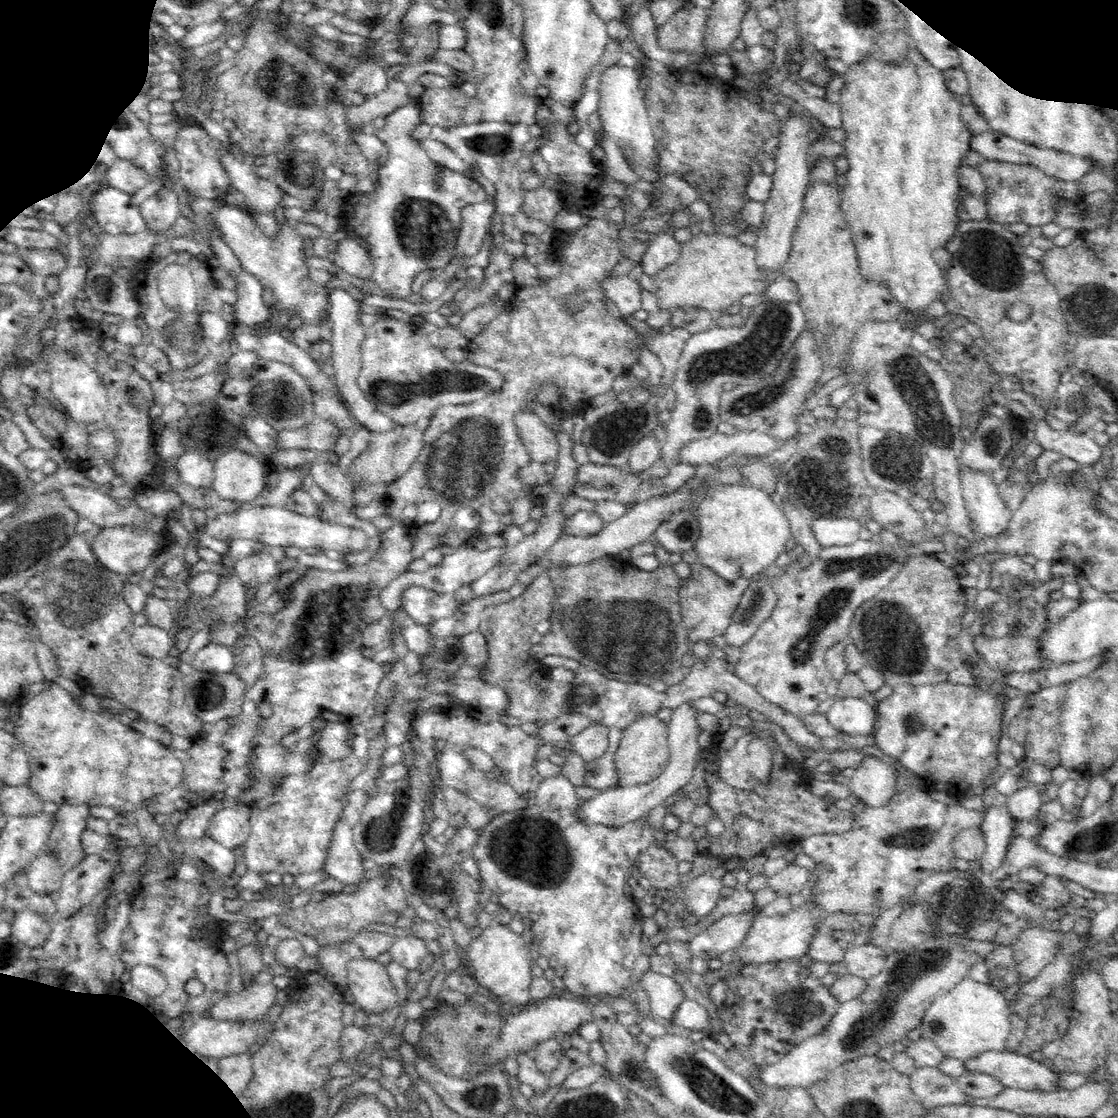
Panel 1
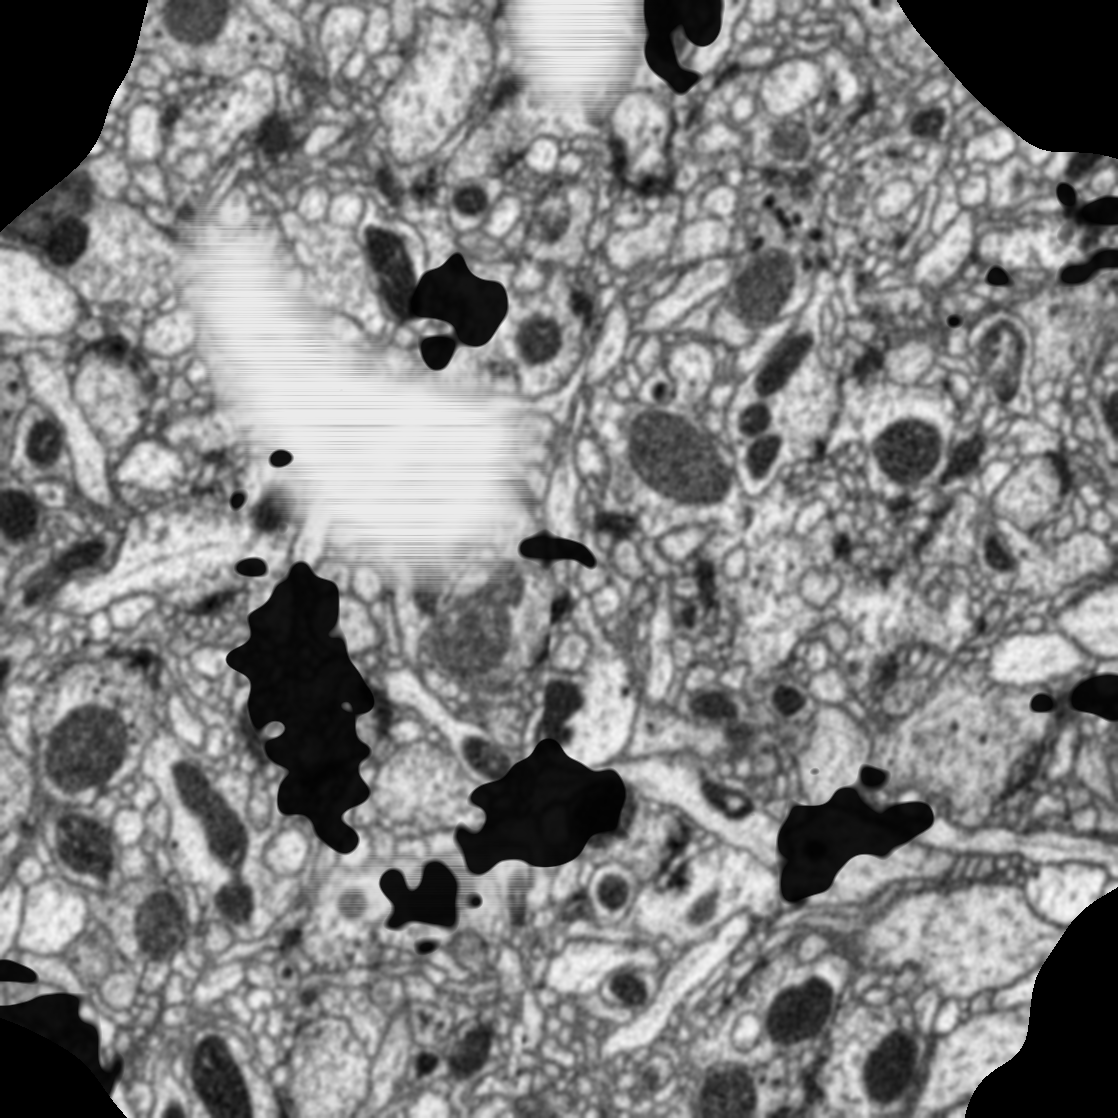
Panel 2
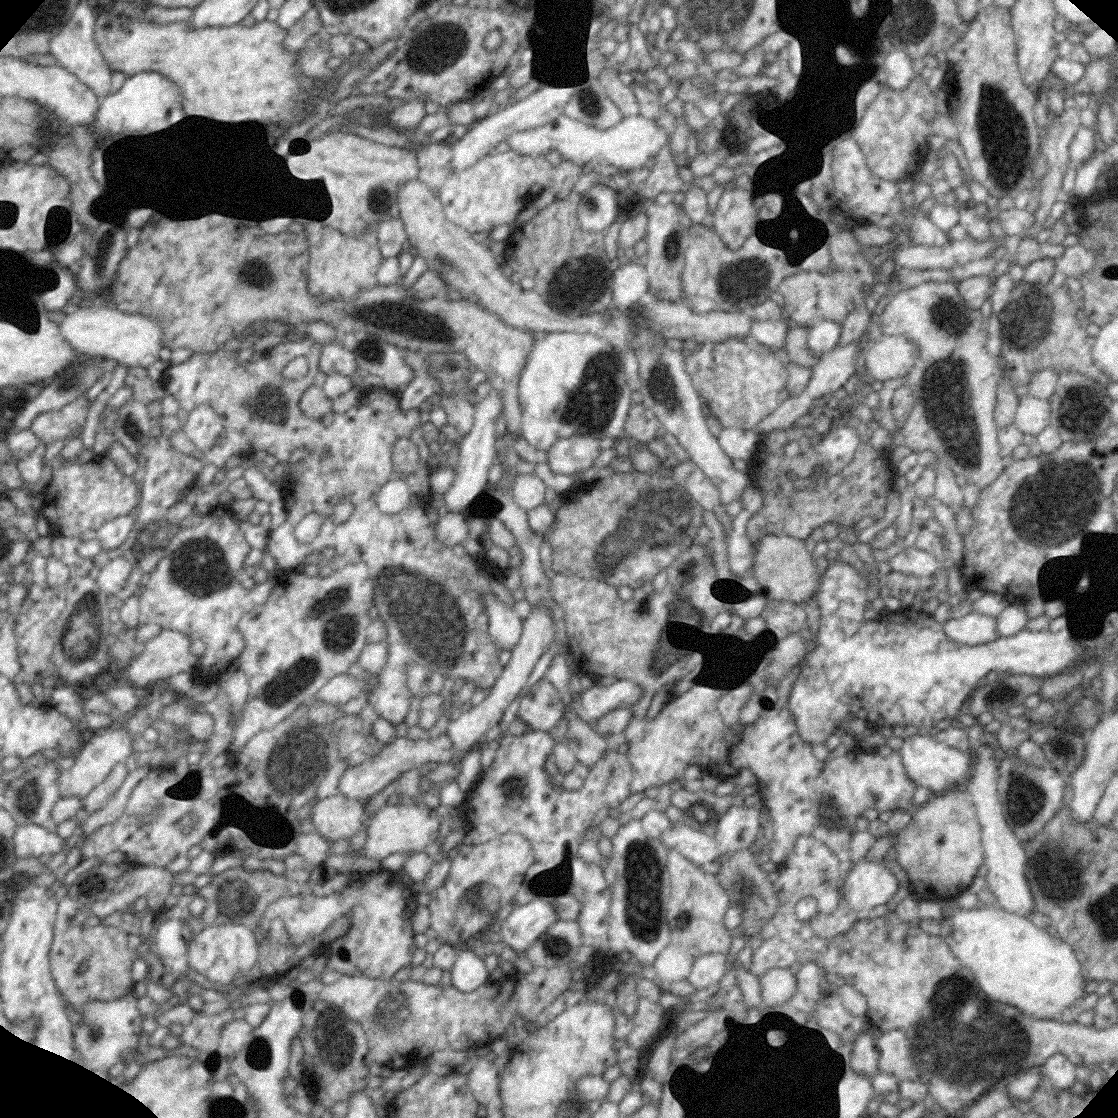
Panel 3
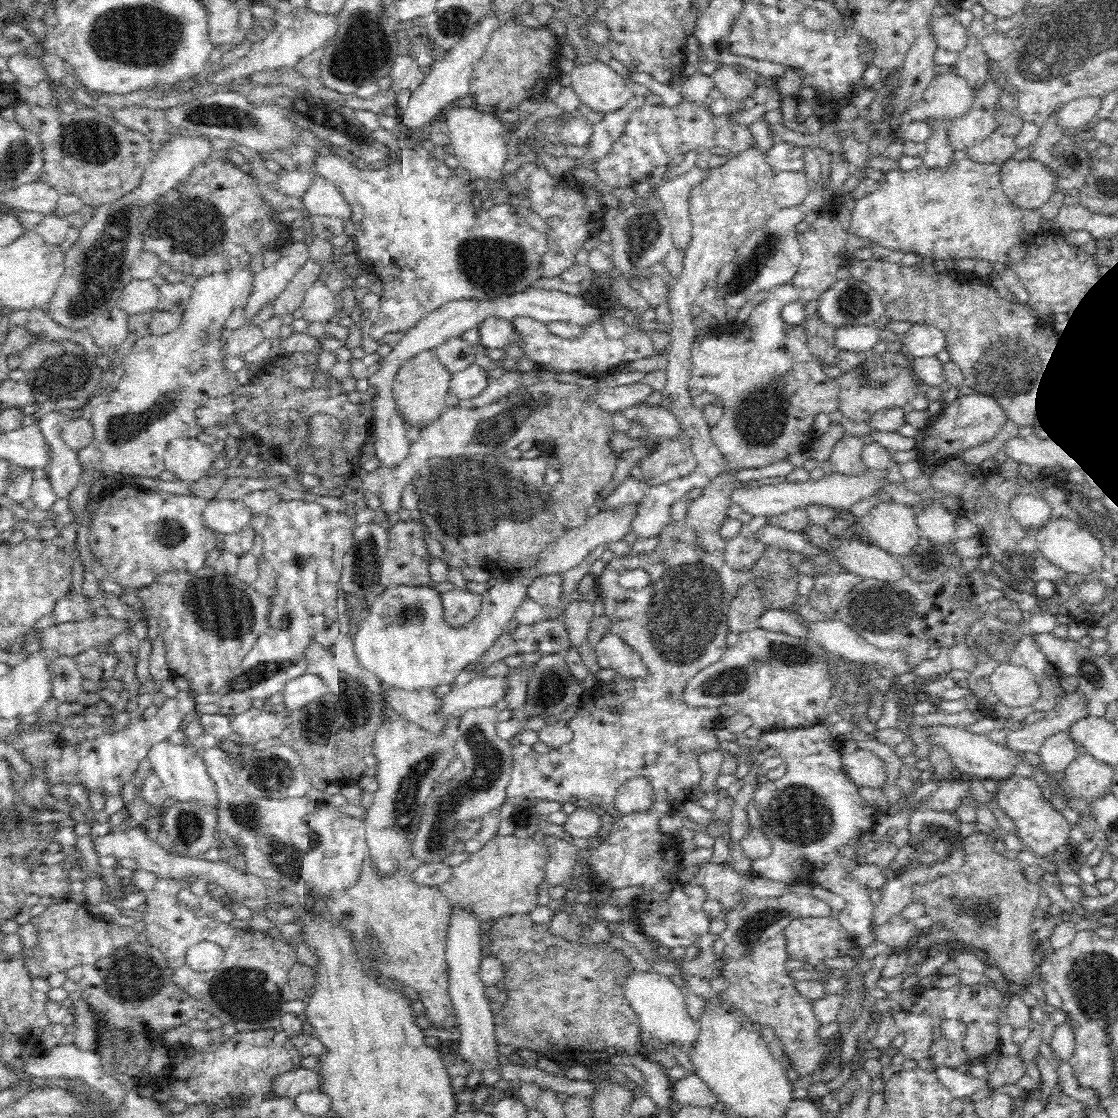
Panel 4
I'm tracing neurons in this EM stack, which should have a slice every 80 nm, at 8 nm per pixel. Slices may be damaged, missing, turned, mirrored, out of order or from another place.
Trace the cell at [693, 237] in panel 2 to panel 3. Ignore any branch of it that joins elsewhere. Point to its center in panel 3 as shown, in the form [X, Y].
[337, 816]

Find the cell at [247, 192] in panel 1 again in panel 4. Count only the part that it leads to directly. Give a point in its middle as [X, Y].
[950, 795]

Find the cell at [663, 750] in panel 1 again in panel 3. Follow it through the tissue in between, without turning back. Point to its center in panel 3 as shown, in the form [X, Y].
[786, 570]

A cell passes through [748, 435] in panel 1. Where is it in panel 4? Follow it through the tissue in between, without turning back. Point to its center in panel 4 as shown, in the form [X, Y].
[485, 692]

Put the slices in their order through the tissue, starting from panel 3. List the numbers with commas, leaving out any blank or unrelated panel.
3, 2, 4, 1

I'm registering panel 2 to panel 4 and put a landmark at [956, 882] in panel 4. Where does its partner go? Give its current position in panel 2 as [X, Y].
[1039, 343]

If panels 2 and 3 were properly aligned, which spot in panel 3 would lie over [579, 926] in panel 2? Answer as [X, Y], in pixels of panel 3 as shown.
[632, 182]

